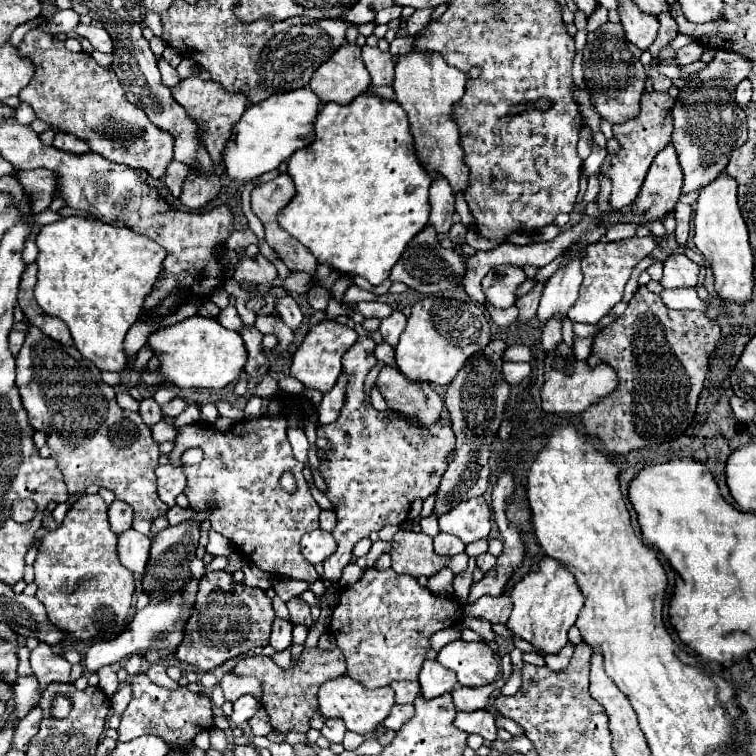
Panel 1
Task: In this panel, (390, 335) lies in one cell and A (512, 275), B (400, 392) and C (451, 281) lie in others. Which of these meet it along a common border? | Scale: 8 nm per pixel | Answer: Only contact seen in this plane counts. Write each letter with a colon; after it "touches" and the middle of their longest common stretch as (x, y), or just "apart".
A: apart
B: apart
C: apart

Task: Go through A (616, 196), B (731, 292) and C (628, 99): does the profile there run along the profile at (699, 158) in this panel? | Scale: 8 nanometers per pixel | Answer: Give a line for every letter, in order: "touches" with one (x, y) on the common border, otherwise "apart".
A: touches (673, 121)
B: touches (710, 181)
C: apart

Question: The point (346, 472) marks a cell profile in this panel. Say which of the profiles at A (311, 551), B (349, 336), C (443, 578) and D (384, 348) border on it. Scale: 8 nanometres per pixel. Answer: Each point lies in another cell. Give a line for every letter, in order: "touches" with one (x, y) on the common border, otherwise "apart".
A: touches (335, 548)
B: touches (345, 352)
C: apart
D: touches (374, 353)

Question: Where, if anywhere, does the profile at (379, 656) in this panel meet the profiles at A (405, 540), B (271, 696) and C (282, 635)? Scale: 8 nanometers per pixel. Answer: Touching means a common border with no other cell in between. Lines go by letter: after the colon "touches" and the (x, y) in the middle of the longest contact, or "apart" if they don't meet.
A: touches (402, 573)
B: touches (344, 658)
C: apart

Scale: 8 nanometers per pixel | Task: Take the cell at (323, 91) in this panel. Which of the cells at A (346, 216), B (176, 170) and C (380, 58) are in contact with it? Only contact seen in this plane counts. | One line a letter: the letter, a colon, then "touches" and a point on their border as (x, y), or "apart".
A: touches (347, 102)
B: apart
C: touches (365, 67)

